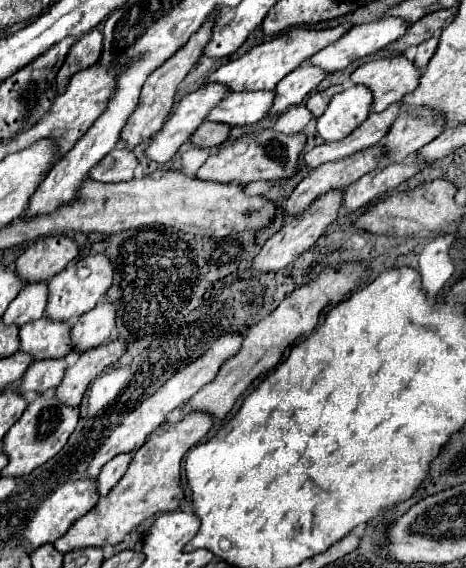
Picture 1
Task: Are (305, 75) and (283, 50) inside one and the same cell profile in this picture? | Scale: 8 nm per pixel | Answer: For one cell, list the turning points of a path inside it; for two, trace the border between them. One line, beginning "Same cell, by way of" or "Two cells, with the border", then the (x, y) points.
Two cells, with the border (274, 91), (277, 87), (277, 84), (287, 74), (289, 74), (289, 72), (296, 70), (301, 64), (307, 64)

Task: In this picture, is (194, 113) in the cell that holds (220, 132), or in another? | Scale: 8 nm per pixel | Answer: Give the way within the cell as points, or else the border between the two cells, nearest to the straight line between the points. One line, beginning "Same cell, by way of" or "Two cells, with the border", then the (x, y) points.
Two cells, with the border (190, 143), (190, 139), (193, 135), (193, 132), (196, 132), (197, 128), (204, 121), (206, 121)

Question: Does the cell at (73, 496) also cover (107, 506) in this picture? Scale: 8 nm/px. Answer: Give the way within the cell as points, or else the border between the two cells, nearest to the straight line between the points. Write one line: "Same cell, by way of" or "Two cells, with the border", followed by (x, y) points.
Two cells, with the border (54, 544), (67, 533), (67, 530), (79, 518), (82, 518), (97, 504), (100, 497)

